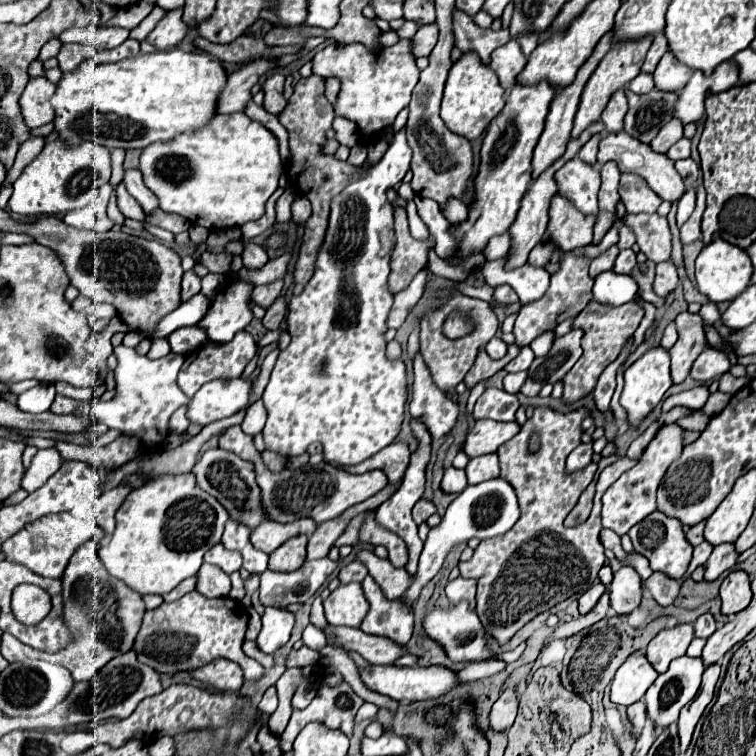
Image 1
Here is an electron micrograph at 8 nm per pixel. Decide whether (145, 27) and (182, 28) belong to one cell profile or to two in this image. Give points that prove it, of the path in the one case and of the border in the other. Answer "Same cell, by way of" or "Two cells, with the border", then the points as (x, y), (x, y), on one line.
Two cells, with the border (146, 40), (148, 38), (148, 35), (154, 30), (154, 27), (156, 27), (156, 25), (159, 23), (159, 20), (165, 15), (165, 12)

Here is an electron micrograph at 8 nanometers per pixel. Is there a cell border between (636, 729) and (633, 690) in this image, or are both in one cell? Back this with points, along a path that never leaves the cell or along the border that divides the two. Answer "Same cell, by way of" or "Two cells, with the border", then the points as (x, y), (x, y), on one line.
Two cells, with the border (628, 707), (630, 705), (633, 705), (634, 703), (637, 703), (638, 701), (643, 700)

